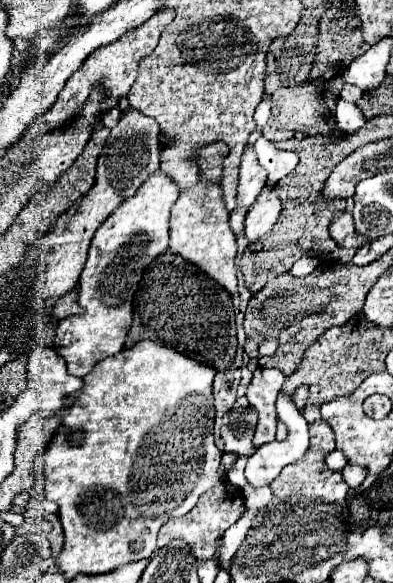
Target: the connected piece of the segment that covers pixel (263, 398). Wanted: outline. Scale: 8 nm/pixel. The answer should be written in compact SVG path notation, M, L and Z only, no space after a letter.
M258 367L248 385L246 397L250 405L258 411L258 425L254 433L254 447L262 447L276 439L276 397L284 383L284 373L280 369Z

